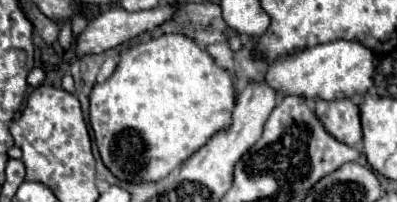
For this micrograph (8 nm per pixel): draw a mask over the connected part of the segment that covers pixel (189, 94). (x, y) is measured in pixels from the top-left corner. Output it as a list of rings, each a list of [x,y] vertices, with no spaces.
[[[162,35],[148,43],[140,43],[128,49],[120,57],[114,75],[104,83],[96,83],[90,93],[90,125],[96,135],[102,163],[120,181],[132,185],[158,183],[212,137],[230,127],[236,97],[234,75],[220,67],[194,39],[186,35]]]

